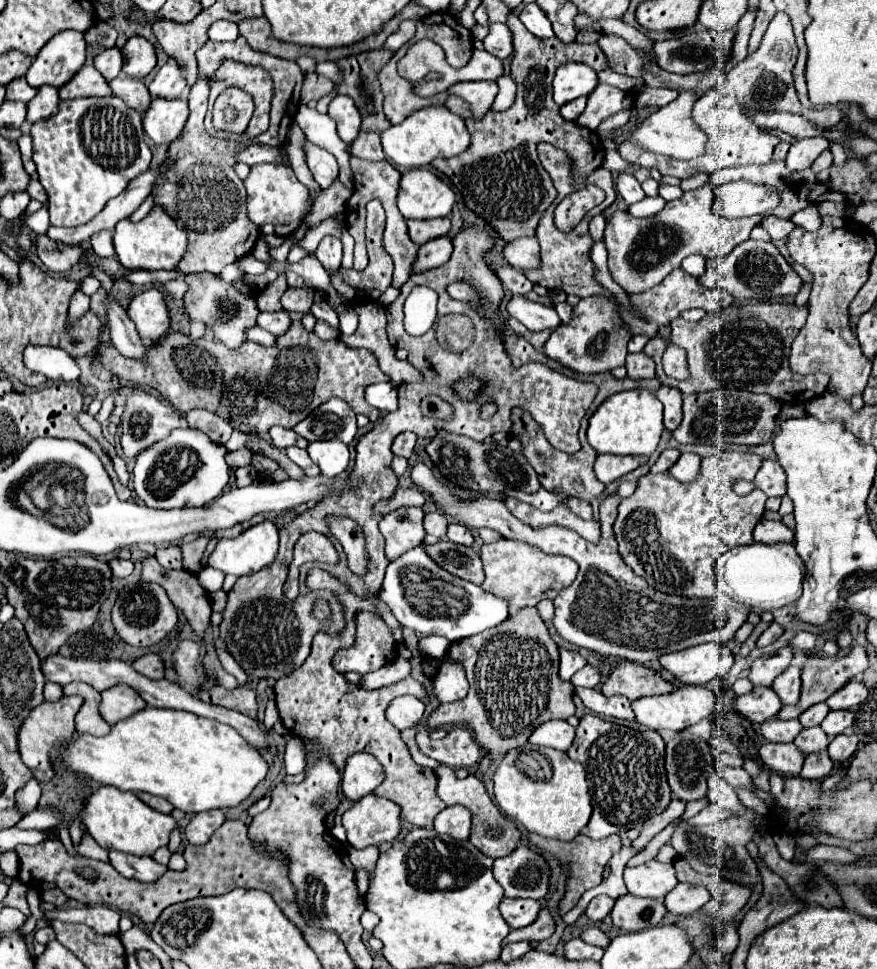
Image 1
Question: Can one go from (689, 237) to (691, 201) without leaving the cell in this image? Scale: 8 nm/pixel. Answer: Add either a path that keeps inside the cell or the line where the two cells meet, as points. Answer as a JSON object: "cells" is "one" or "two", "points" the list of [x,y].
{"cells":"one","points":[[691,219]]}

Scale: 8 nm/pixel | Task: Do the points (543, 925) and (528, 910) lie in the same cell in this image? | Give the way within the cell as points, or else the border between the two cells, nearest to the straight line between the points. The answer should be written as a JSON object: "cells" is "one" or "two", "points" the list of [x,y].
{"cells":"two","points":[[511,929],[525,928],[526,926],[532,924],[532,922],[536,920],[538,914],[540,913],[540,910],[544,906]]}

